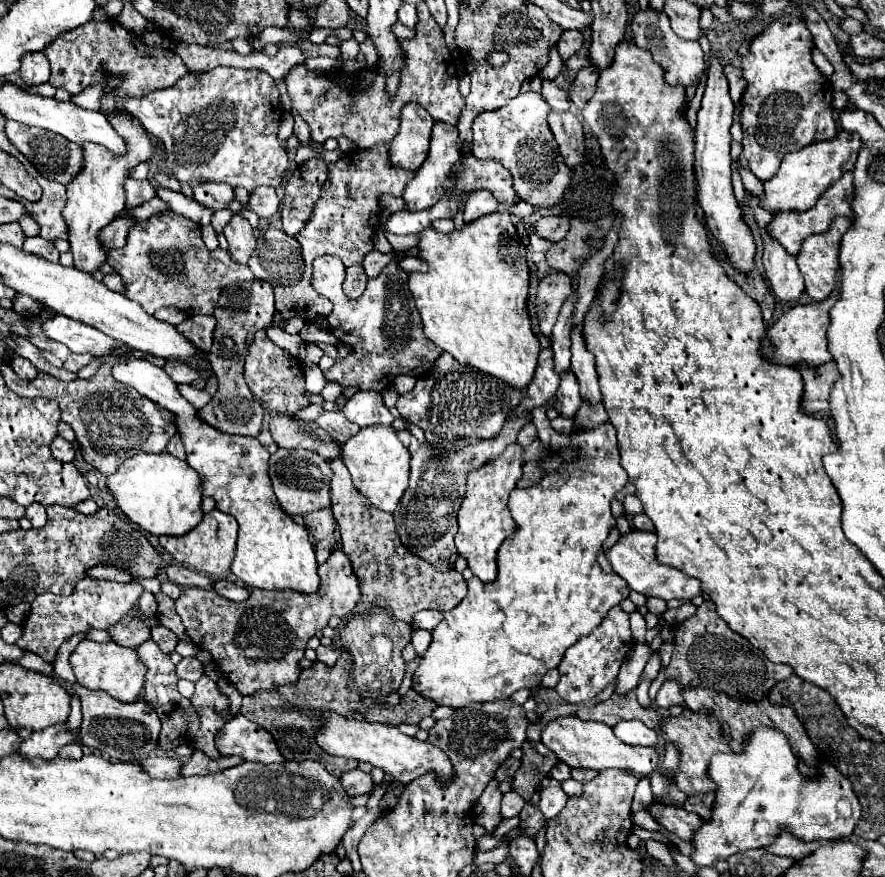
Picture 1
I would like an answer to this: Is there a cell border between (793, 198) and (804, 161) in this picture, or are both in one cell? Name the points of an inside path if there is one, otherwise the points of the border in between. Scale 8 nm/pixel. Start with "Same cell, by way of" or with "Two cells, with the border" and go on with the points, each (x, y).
Same cell, by way of (790, 199), (795, 164)

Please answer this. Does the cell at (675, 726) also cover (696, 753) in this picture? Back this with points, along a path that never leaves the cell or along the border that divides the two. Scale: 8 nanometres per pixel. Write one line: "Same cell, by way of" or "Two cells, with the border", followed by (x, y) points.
Same cell, by way of (687, 738)

